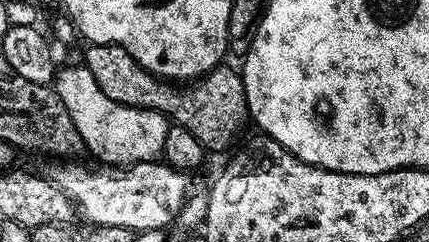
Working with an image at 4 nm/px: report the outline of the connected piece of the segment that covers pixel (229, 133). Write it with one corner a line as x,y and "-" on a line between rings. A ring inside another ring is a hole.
91,44
87,46
83,66
89,70
97,82
98,89
110,101
117,102
119,105
127,105
130,108
153,109
171,117
180,127
188,129
194,138
201,142
204,151
223,152
238,136
245,122
248,121
248,100
245,98
245,88
242,75
235,69
227,68
228,65
222,64
211,72
207,72
197,80
183,94
177,96
174,85
161,81
151,72
144,70
142,66
119,44

